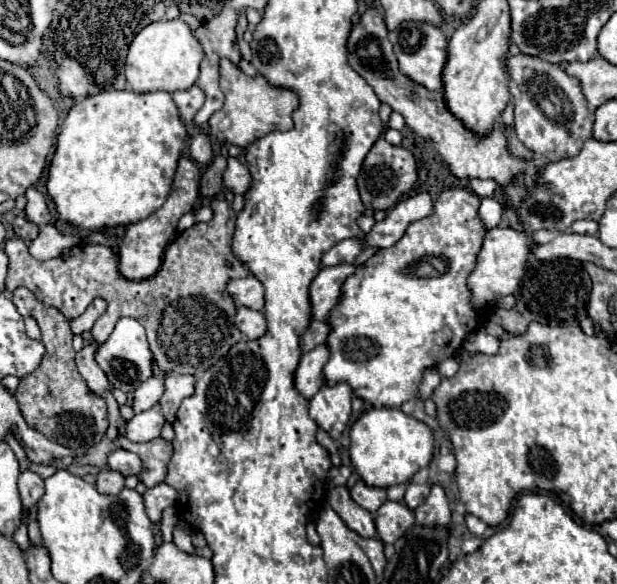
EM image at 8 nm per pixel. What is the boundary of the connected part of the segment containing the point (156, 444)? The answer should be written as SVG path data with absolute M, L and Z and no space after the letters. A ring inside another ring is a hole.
M119 432L119 444L125 450L135 452L143 460L143 470L139 474L145 488L153 488L165 480L165 468L169 462L169 456L173 454L171 442L165 442L163 438L155 438L145 444L133 444L131 440L125 440L125 432Z

